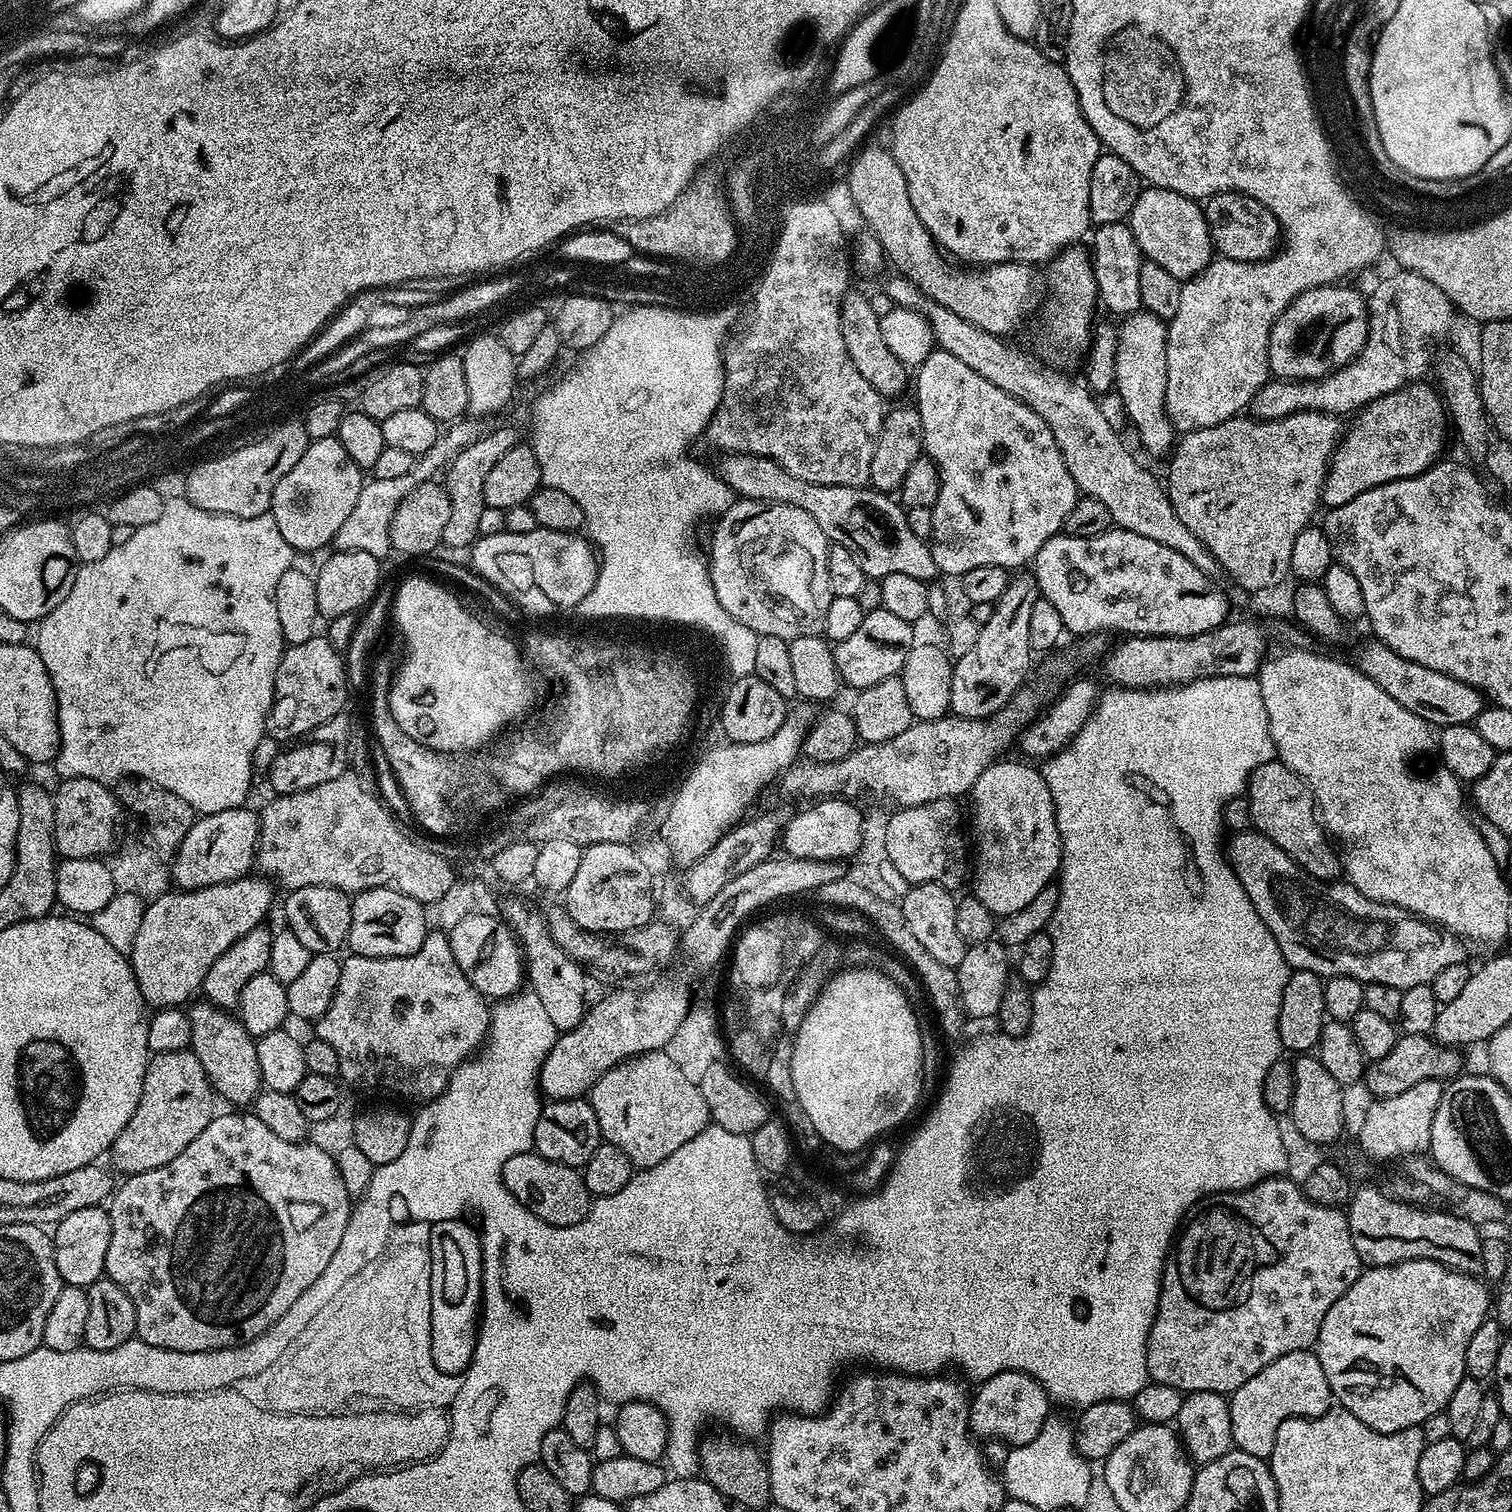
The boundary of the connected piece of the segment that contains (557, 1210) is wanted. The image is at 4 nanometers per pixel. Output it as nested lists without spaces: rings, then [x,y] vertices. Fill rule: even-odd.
[[[534,1150],[514,1154],[514,1158],[502,1166],[502,1178],[506,1190],[510,1190],[510,1194],[522,1202],[522,1206],[556,1228],[582,1222],[592,1207],[594,1197],[586,1190],[584,1177],[577,1169],[542,1158]]]

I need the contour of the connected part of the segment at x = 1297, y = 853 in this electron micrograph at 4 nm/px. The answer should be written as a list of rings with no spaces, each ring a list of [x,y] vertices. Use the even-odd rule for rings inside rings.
[[[1268,758],[1262,766],[1252,771],[1246,795],[1255,831],[1270,838],[1270,842],[1278,845],[1299,868],[1306,870],[1314,878],[1329,882],[1341,879],[1341,857],[1335,847],[1332,849],[1328,845],[1329,837],[1318,815],[1316,799],[1298,773],[1291,772],[1279,759]]]

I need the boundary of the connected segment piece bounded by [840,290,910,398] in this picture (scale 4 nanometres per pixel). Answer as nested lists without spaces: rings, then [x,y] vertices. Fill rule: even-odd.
[[[850,290],[844,295],[844,300],[840,303],[840,325],[842,326],[842,338],[846,342],[846,350],[850,354],[850,362],[878,390],[878,394],[885,398],[900,396],[910,388],[909,369],[890,351],[890,346],[882,339],[882,326],[880,325],[881,313],[875,303],[868,300],[862,293]]]

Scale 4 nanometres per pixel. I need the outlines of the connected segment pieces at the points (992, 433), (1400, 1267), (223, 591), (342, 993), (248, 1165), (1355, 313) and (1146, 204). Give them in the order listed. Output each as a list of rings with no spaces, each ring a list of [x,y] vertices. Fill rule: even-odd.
[[[943,350],[932,351],[915,369],[914,392],[915,388],[914,403],[920,411],[922,438],[924,439],[922,452],[936,463],[940,474],[938,498],[931,507],[933,532],[930,539],[937,573],[961,577],[970,570],[975,570],[977,566],[1002,566],[1015,570],[1015,568],[1022,567],[1027,560],[1028,563],[1035,561],[1038,550],[1042,550],[1044,543],[1050,538],[1061,535],[1066,518],[1070,518],[1070,510],[1074,510],[1078,499],[1076,483],[1074,478],[1070,478],[1070,470],[1066,470],[1066,462],[1058,450],[1058,442],[1054,442],[1054,434],[1050,430],[1050,426],[1046,426],[1046,422],[1042,422],[1042,418],[1038,418],[1038,414],[1034,414],[1034,410],[1030,410],[1030,406],[1026,406],[1022,402],[1018,402],[1018,398],[1006,394],[1006,390],[998,390],[998,386],[994,386],[994,382],[986,382],[986,378],[982,378],[982,374],[978,374],[978,370],[970,370],[970,366],[966,366],[960,359],[954,358],[954,354]]]
[[[1407,1260],[1401,1264],[1387,1264],[1381,1268],[1365,1267],[1361,1271],[1360,1277],[1326,1310],[1326,1318],[1320,1327],[1320,1333],[1314,1345],[1314,1351],[1318,1362],[1322,1362],[1322,1370],[1326,1370],[1326,1378],[1330,1382],[1335,1403],[1339,1407],[1350,1410],[1366,1426],[1370,1426],[1379,1432],[1397,1432],[1407,1428],[1415,1428],[1424,1423],[1426,1418],[1434,1414],[1445,1411],[1450,1402],[1450,1394],[1454,1394],[1454,1389],[1458,1382],[1462,1382],[1466,1375],[1464,1367],[1466,1366],[1466,1346],[1470,1346],[1470,1338],[1478,1331],[1478,1326],[1489,1319],[1490,1309],[1493,1307],[1494,1300],[1490,1295],[1490,1288],[1483,1284],[1483,1279],[1467,1276],[1465,1272],[1455,1272],[1446,1266],[1442,1266],[1433,1260]]]
[[[187,498],[169,499],[162,510],[162,518],[136,528],[122,546],[112,546],[110,554],[99,562],[80,564],[76,570],[74,586],[70,594],[50,610],[34,628],[34,647],[50,674],[50,682],[56,691],[56,713],[60,731],[60,751],[57,752],[54,768],[64,778],[94,778],[111,785],[112,780],[123,776],[137,776],[140,782],[157,784],[178,798],[186,798],[198,814],[230,810],[241,807],[252,788],[252,759],[260,739],[265,739],[264,722],[274,698],[274,682],[278,674],[278,662],[286,647],[278,607],[275,606],[275,591],[278,580],[288,568],[293,567],[293,548],[278,531],[271,511],[254,518],[238,518],[230,514],[207,512],[194,506]]]
[[[429,931],[420,949],[409,956],[366,958],[348,954],[343,957],[340,969],[342,978],[338,978],[334,1002],[330,1002],[330,1010],[315,1021],[314,1036],[334,1046],[338,1053],[339,1079],[345,1085],[381,1088],[384,1092],[419,1102],[435,1100],[447,1090],[456,1069],[469,1059],[470,1053],[481,1051],[489,1037],[488,1027],[492,1024],[489,1001],[472,985],[470,978],[462,974],[462,966],[454,962],[454,950],[450,950],[450,942],[443,931]],[[452,1036],[468,1044],[470,1052],[451,1044]]]
[[[228,1110],[225,1116],[213,1115],[206,1130],[202,1130],[202,1134],[198,1134],[198,1138],[194,1138],[194,1142],[190,1142],[190,1146],[186,1146],[178,1158],[166,1162],[166,1166],[127,1177],[123,1181],[125,1184],[121,1188],[119,1185],[110,1197],[112,1208],[107,1209],[107,1214],[112,1233],[104,1271],[107,1279],[118,1282],[118,1286],[130,1294],[130,1302],[134,1302],[136,1311],[136,1336],[150,1346],[183,1352],[217,1352],[220,1348],[237,1348],[240,1344],[258,1339],[270,1326],[274,1326],[274,1322],[287,1314],[294,1302],[298,1302],[302,1290],[310,1290],[310,1286],[314,1286],[322,1270],[326,1270],[330,1258],[334,1258],[334,1250],[338,1250],[342,1234],[346,1234],[354,1204],[343,1185],[335,1155],[316,1144],[286,1141],[274,1134],[257,1115],[243,1114],[240,1110]]]
[[[1339,283],[1324,284],[1321,288],[1306,290],[1274,322],[1270,330],[1270,350],[1268,351],[1268,371],[1281,380],[1320,380],[1338,368],[1344,368],[1359,356],[1368,342],[1370,317],[1368,302],[1352,288],[1340,288]]]
[[[1145,187],[1138,202],[1134,202],[1134,210],[1128,215],[1126,223],[1132,227],[1141,253],[1147,259],[1158,262],[1158,266],[1182,282],[1199,274],[1214,258],[1204,209],[1191,196],[1183,196],[1165,188]]]

